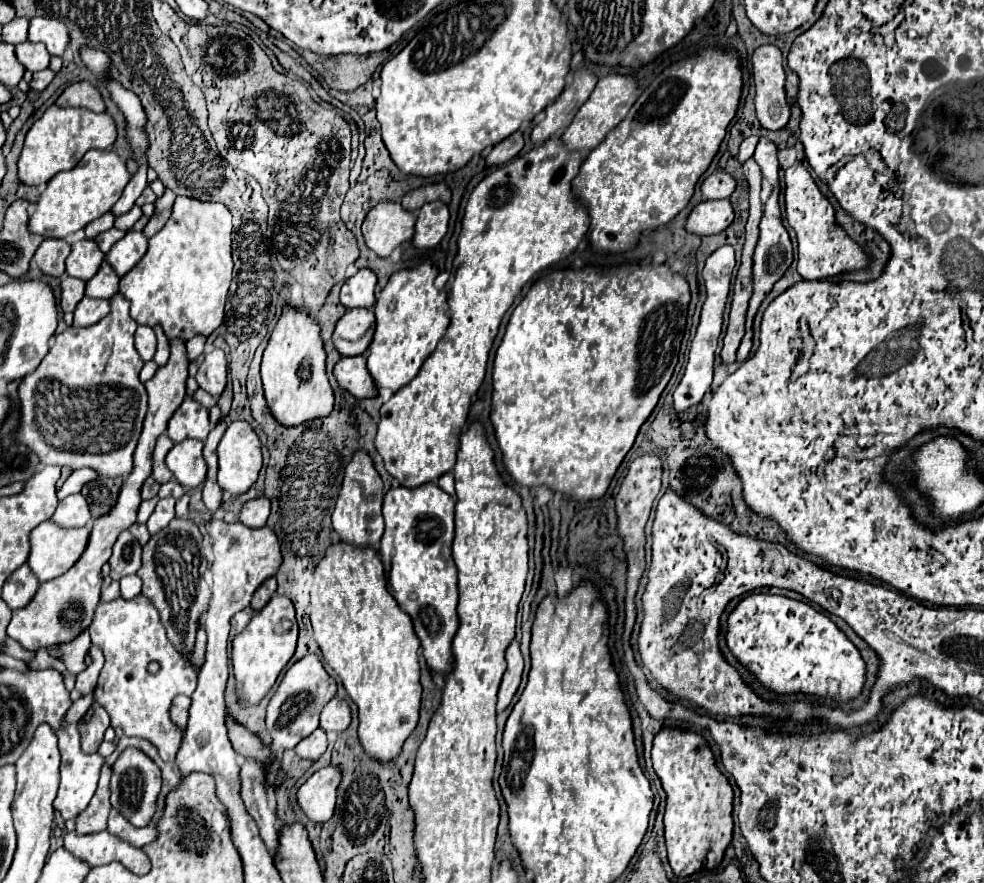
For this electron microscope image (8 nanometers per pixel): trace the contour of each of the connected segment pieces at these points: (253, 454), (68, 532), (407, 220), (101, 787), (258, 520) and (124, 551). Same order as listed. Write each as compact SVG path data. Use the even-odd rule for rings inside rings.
M234 421L230 423L230 427L226 429L220 445L218 445L218 485L232 493L232 495L240 495L246 493L258 479L258 473L262 469L262 443L258 433L254 431L254 427L246 421Z
M44 521L30 533L32 551L28 565L40 581L56 579L56 575L66 573L80 559L88 545L88 537L88 527L66 529L54 521Z
M380 201L364 219L362 235L366 245L380 257L390 257L394 247L412 239L416 215L402 209L400 203Z
M104 765L94 797L76 818L76 832L78 835L88 835L106 829L108 813L110 813L110 765Z
M260 495L242 505L238 519L240 519L240 523L244 523L248 527L264 527L268 515L270 515L270 501L268 501L268 497Z
M124 531L120 533L116 545L114 545L114 551L112 551L112 557L110 557L110 567L112 567L112 573L110 577L112 579L122 579L126 575L132 575L140 569L140 543L136 541L136 537L130 533L130 531Z

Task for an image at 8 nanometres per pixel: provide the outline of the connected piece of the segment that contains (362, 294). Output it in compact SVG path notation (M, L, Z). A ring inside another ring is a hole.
M360 269L342 285L340 301L348 309L356 309L356 307L368 309L376 303L374 287L376 287L376 275L370 269Z

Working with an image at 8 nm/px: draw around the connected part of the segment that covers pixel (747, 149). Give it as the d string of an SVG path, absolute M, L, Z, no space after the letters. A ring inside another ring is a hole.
M752 135L752 137L744 139L744 141L742 141L742 145L740 145L738 161L740 161L740 163L744 163L746 159L750 159L750 157L754 155L754 149L756 149L756 145L758 145L758 137L756 137L756 135Z

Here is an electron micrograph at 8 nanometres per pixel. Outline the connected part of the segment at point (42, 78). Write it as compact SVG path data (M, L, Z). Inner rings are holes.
M42 69L42 71L34 73L34 79L30 81L30 91L44 91L52 79L54 79L52 69Z

